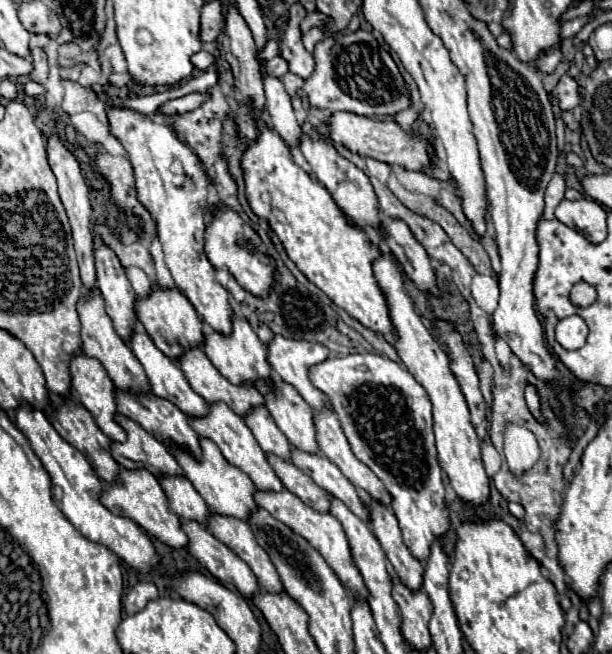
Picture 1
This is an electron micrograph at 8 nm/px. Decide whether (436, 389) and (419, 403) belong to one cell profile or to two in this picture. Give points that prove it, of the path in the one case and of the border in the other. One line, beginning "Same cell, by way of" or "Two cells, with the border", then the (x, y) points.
Two cells, with the border (402, 364), (413, 375), (415, 381), (423, 386), (431, 400), (436, 450), (445, 479)

